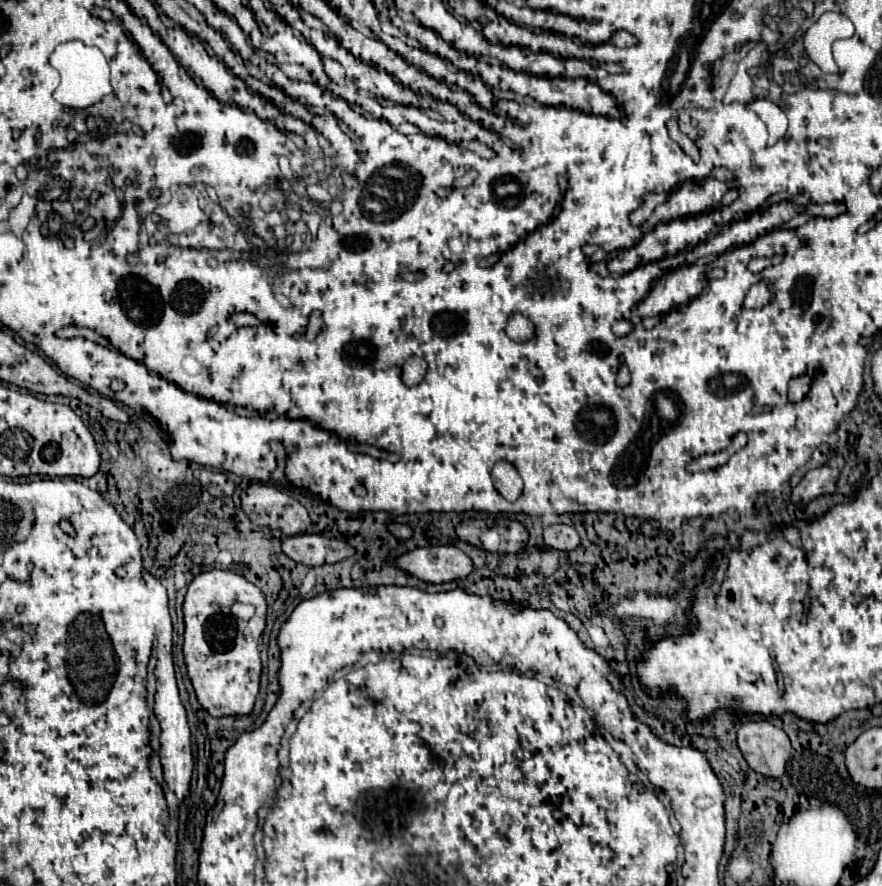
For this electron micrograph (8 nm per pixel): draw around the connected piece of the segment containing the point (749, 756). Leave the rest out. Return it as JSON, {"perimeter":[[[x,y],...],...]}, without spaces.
{"perimeter":[[[750,721],[738,729],[738,747],[748,765],[764,777],[784,775],[790,757],[788,735],[768,721]]]}

